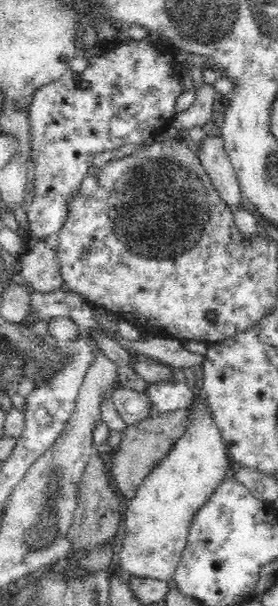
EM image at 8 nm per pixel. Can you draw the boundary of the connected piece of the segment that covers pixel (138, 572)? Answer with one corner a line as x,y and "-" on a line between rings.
197,390
190,402
194,412
190,413
190,420
186,432
173,444
171,451
153,468
153,471
141,482
135,497
128,502
124,514
125,536
122,546
117,549
121,573
125,577
135,576
168,582
174,579
182,553
187,545
191,521
196,512
211,499
215,489
223,483
229,471
229,454
227,444
221,437
221,430
217,427
208,400
202,392

